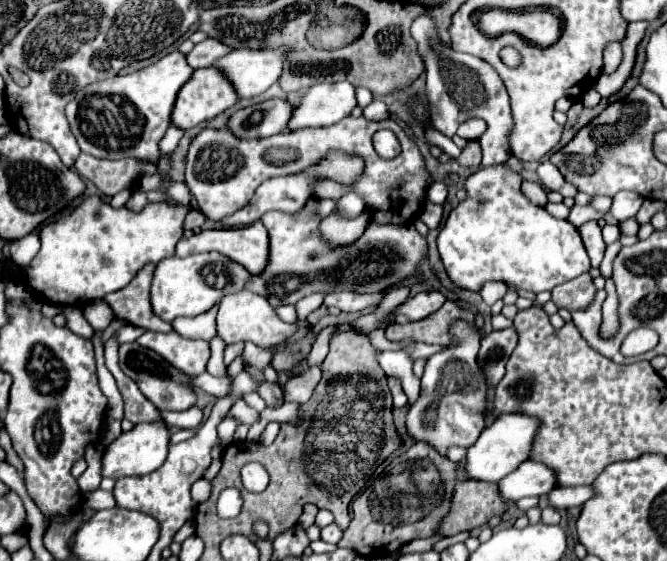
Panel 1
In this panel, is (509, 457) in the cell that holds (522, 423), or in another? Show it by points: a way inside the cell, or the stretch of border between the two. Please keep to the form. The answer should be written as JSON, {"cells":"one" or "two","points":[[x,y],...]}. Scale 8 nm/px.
{"cells":"one","points":[[513,458]]}

